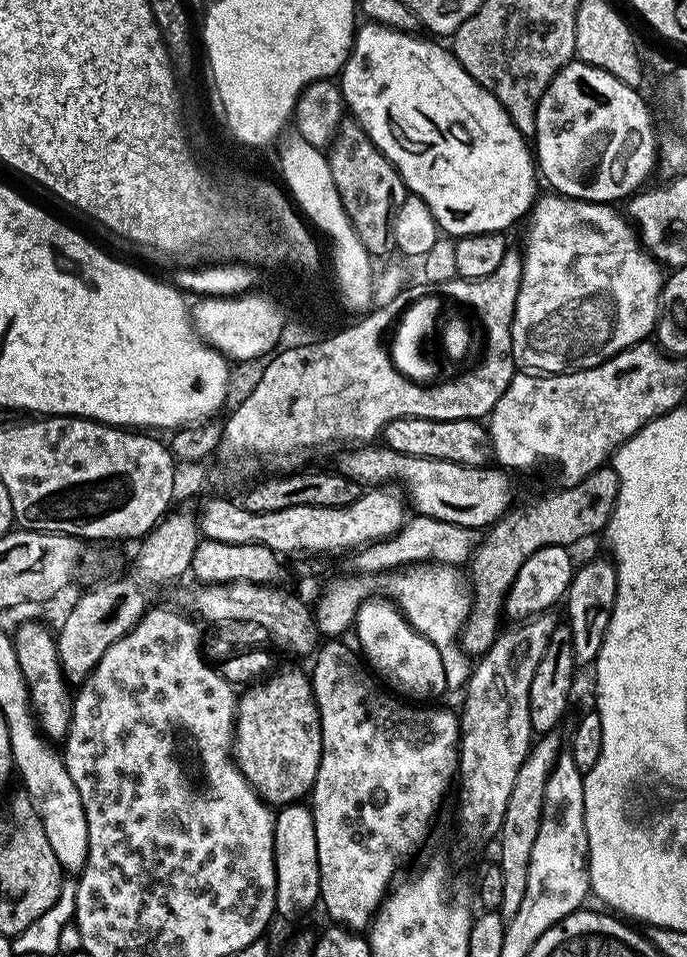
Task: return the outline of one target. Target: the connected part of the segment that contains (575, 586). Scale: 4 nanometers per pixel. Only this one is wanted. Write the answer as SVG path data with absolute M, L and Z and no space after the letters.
M611 559L588 560L577 567L572 574L568 587L566 605L568 617L566 623L570 630L570 638L574 638L574 658L577 665L591 665L602 650L602 642L606 638L606 630L610 626L610 614L614 610L614 602L618 594L618 574L616 565Z

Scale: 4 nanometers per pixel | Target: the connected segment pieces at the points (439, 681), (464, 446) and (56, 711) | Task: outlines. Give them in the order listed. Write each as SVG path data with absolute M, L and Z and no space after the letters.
M376 599L365 600L362 607L356 611L354 621L354 633L356 632L356 640L360 643L361 648L359 651L362 653L367 667L377 677L383 678L385 681L392 680L391 687L397 693L405 692L405 694L400 694L413 701L435 701L432 700L435 696L449 691L446 670L442 670L442 658L438 654L438 650L424 637L423 632L414 630L414 626L410 626L408 619L401 614L400 609L391 600Z
M394 420L382 433L387 447L407 456L421 456L431 460L452 460L471 468L487 465L490 460L490 441L487 427L479 420Z
M28 620L20 624L16 632L11 633L12 643L16 646L18 666L22 670L25 682L28 683L28 693L32 699L32 707L38 719L40 731L52 742L63 741L68 735L68 727L72 721L73 697L68 696L70 685L64 678L64 671L58 658L56 638L53 629L39 624L36 620Z

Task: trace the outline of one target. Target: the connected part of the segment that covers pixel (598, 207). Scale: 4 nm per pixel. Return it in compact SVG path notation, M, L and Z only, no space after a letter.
M559 194L541 195L533 204L527 217L528 241L522 247L524 265L522 266L522 286L518 290L518 302L514 306L512 319L512 356L517 365L524 370L535 370L540 374L571 372L581 368L593 368L609 360L614 354L630 346L647 341L655 333L656 319L660 316L660 292L666 279L660 261L644 251L642 241L633 225L623 215L615 212L612 204L591 204L588 200L572 200Z

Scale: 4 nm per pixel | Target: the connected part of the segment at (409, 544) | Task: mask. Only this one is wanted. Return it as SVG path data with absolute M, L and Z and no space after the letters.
M409 519L397 535L388 536L383 542L366 544L363 548L353 551L350 556L351 571L356 574L380 574L385 570L403 567L409 562L464 562L471 557L474 547L473 529L463 528L454 522L415 519Z

